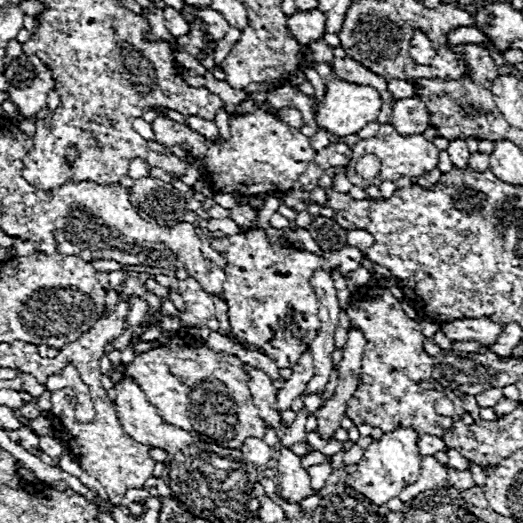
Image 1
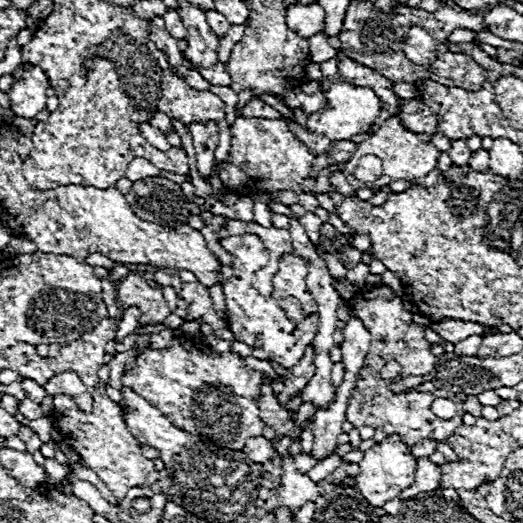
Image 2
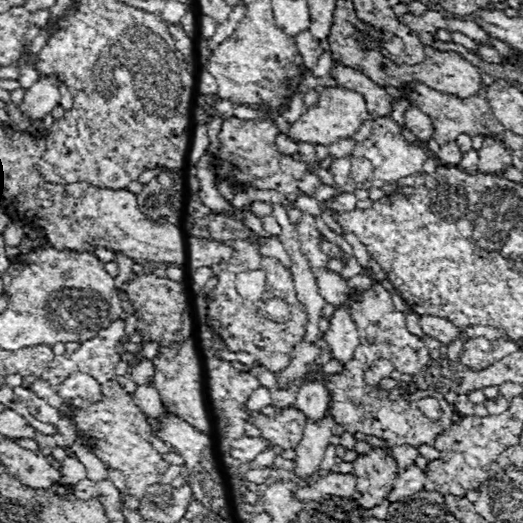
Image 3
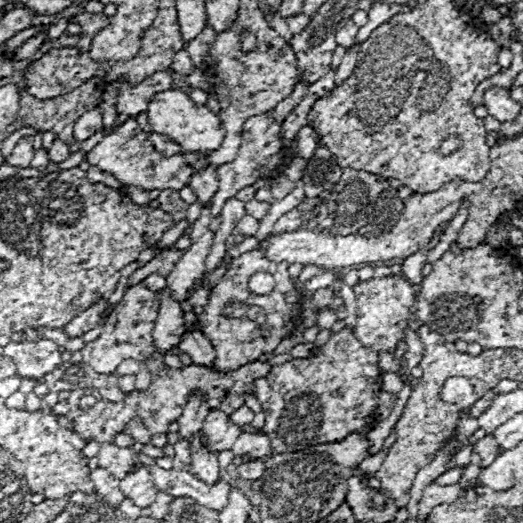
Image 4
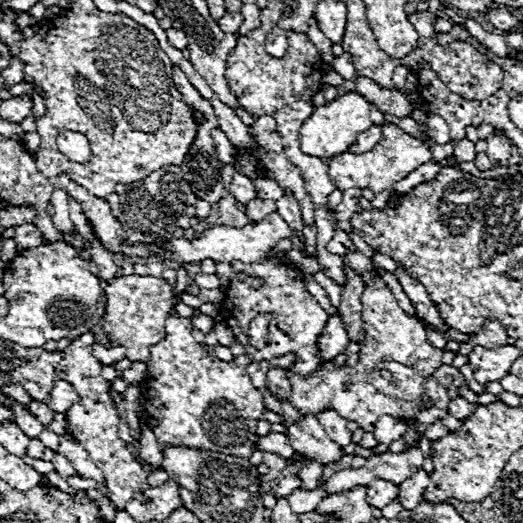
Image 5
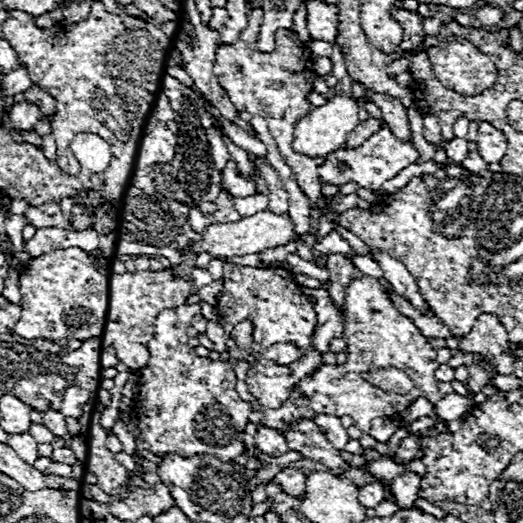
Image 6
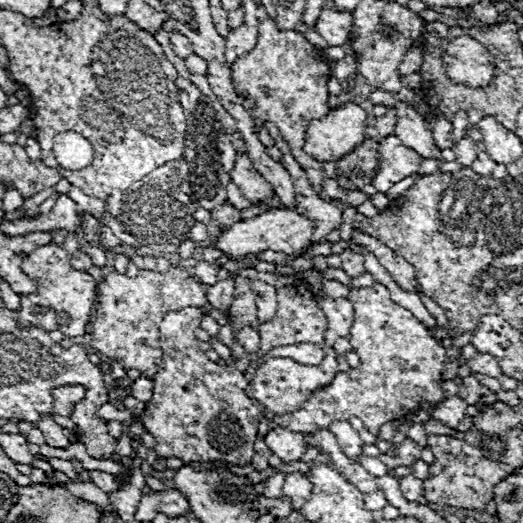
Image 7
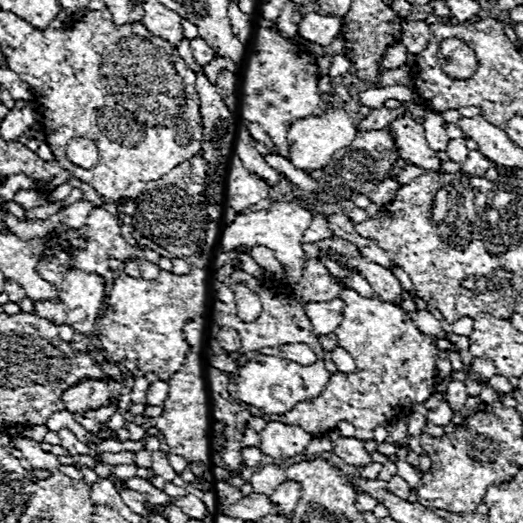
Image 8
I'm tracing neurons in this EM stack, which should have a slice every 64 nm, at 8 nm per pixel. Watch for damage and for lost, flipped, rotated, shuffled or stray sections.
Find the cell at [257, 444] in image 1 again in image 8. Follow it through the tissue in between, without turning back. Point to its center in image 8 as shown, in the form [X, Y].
[280, 441]

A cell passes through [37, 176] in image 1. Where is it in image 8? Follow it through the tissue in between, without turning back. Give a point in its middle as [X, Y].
[117, 85]

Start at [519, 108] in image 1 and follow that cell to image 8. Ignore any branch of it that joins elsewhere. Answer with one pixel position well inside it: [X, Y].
[519, 130]

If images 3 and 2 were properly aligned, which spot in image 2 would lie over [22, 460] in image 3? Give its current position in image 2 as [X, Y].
[11, 461]

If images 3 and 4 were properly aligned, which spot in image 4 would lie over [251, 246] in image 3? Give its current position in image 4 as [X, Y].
[260, 245]

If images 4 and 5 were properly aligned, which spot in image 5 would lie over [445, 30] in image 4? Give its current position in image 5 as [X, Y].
[77, 30]

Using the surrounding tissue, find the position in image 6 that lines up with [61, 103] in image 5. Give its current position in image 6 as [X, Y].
[75, 106]

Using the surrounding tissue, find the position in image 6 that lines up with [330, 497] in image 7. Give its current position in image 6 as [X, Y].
[321, 495]

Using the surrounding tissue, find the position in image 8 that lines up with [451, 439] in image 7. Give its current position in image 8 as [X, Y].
[442, 438]

